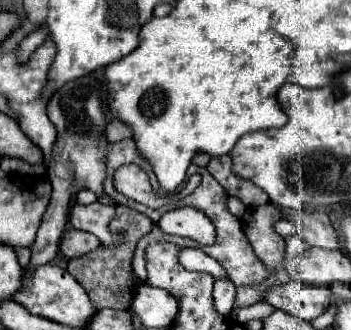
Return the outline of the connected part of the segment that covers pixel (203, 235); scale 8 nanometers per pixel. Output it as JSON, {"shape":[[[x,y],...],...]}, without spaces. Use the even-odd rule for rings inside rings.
{"shape":[[[196,208],[170,210],[160,218],[158,226],[168,234],[188,236],[200,244],[212,244],[216,238],[212,222]]]}

